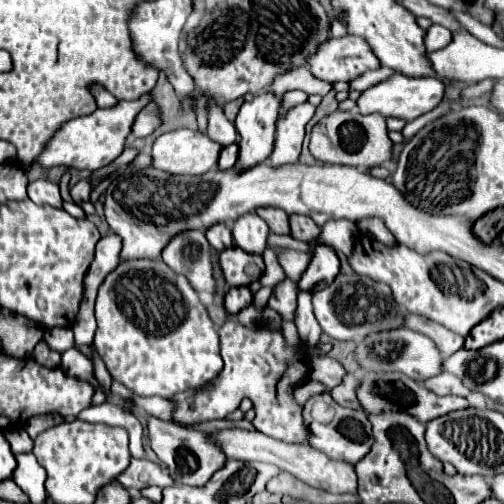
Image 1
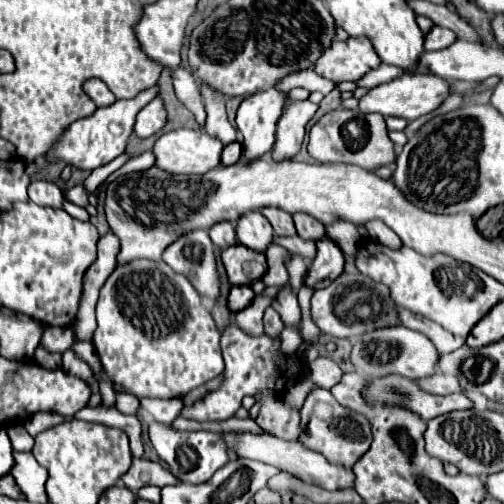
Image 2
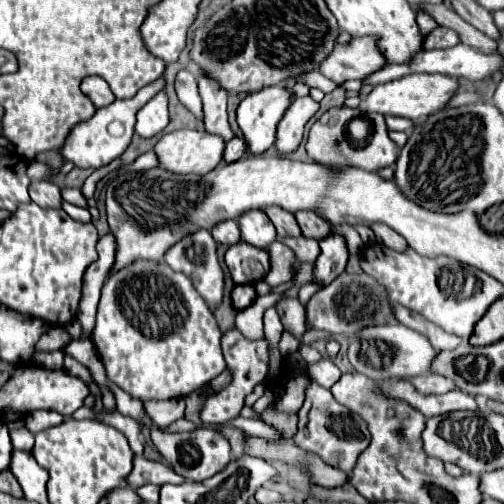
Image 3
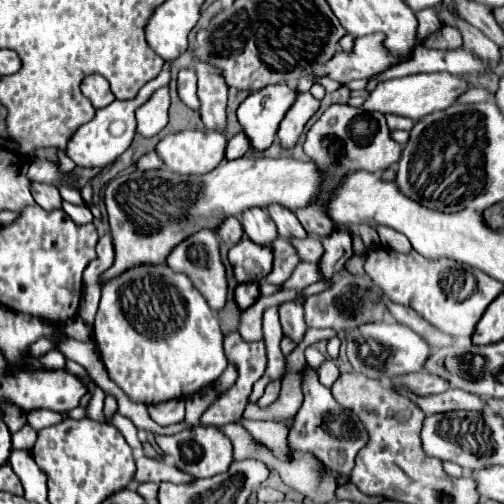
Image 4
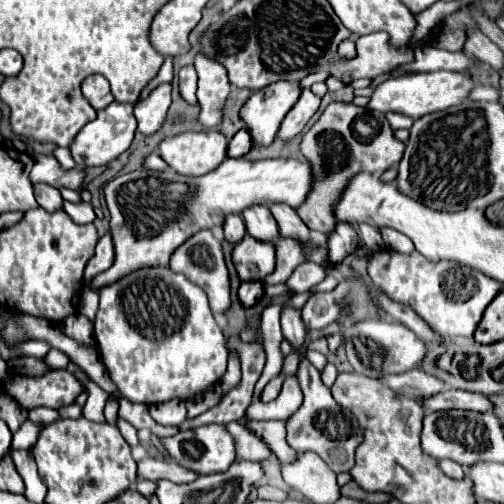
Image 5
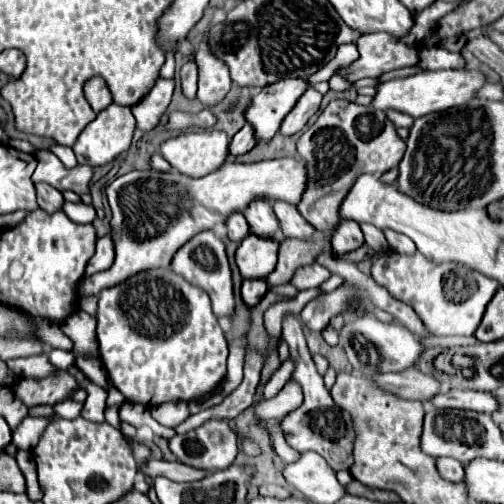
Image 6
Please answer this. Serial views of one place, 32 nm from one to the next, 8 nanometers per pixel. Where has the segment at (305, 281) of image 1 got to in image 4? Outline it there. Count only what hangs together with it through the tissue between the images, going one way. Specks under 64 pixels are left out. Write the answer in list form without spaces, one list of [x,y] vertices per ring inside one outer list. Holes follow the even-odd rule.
[[[338,226],[330,236],[324,238],[324,250],[320,270],[324,278],[332,278],[332,274],[340,272],[344,262],[352,256],[352,232],[344,226]]]

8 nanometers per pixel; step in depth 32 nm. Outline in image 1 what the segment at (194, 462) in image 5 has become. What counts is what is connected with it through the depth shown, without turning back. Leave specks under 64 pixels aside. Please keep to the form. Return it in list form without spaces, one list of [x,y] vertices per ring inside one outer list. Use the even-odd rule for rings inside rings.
[[[150,418],[150,422],[148,422],[148,434],[150,434],[150,446],[152,446],[152,450],[166,464],[166,468],[168,468],[170,476],[176,480],[176,484],[202,486],[226,462],[226,454],[212,440],[212,436],[206,434],[206,432],[198,432],[198,430],[192,430],[192,428],[180,428],[174,422],[162,422],[158,418]]]

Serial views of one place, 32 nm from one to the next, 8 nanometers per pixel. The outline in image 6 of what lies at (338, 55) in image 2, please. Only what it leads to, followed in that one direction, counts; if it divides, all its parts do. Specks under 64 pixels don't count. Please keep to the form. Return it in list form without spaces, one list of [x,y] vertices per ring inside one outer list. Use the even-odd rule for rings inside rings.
[[[372,32],[364,34],[358,40],[360,58],[350,64],[348,68],[340,70],[346,80],[360,80],[366,76],[380,76],[384,72],[414,66],[418,64],[418,50],[414,46],[406,46],[404,42],[396,40],[388,32]]]

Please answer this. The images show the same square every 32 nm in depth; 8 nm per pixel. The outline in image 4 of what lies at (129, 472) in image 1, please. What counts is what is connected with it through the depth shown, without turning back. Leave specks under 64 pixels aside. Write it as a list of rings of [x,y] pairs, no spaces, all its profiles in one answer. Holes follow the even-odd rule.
[[[140,458],[136,460],[136,482],[174,482],[174,484],[184,484],[190,482],[192,476],[178,470],[174,464],[166,464],[162,460],[154,460],[154,458]]]

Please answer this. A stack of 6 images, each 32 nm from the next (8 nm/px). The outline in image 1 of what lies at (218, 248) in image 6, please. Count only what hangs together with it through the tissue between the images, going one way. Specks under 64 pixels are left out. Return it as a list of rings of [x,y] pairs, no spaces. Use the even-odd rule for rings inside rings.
[[[204,230],[182,232],[162,252],[162,260],[178,274],[186,276],[196,292],[214,294],[216,280],[212,270],[212,246]]]

